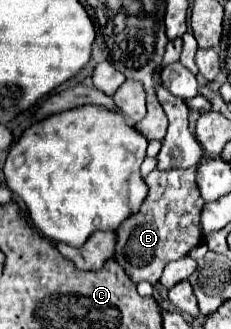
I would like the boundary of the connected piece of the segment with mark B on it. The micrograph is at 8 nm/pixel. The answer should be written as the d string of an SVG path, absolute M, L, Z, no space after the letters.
M198 165L188 169L154 169L146 175L146 185L150 189L140 213L128 217L116 231L118 243L116 243L116 261L126 269L132 281L150 281L152 285L158 283L162 269L174 261L184 257L194 245L202 243L202 233L198 227L200 211L204 205L204 199L200 197L198 185L196 185L196 171Z

